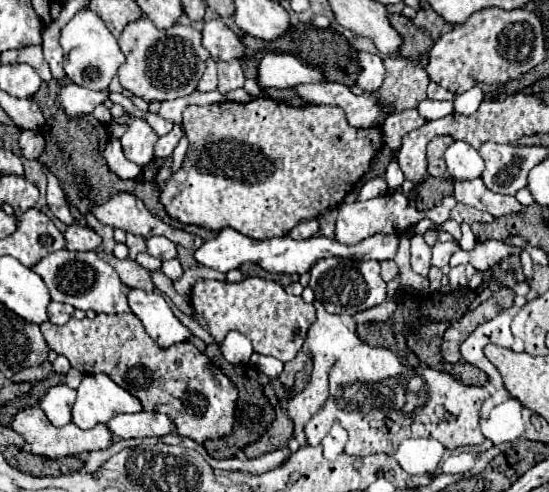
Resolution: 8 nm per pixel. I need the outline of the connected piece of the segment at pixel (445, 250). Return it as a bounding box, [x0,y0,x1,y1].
[433,242,459,268]

